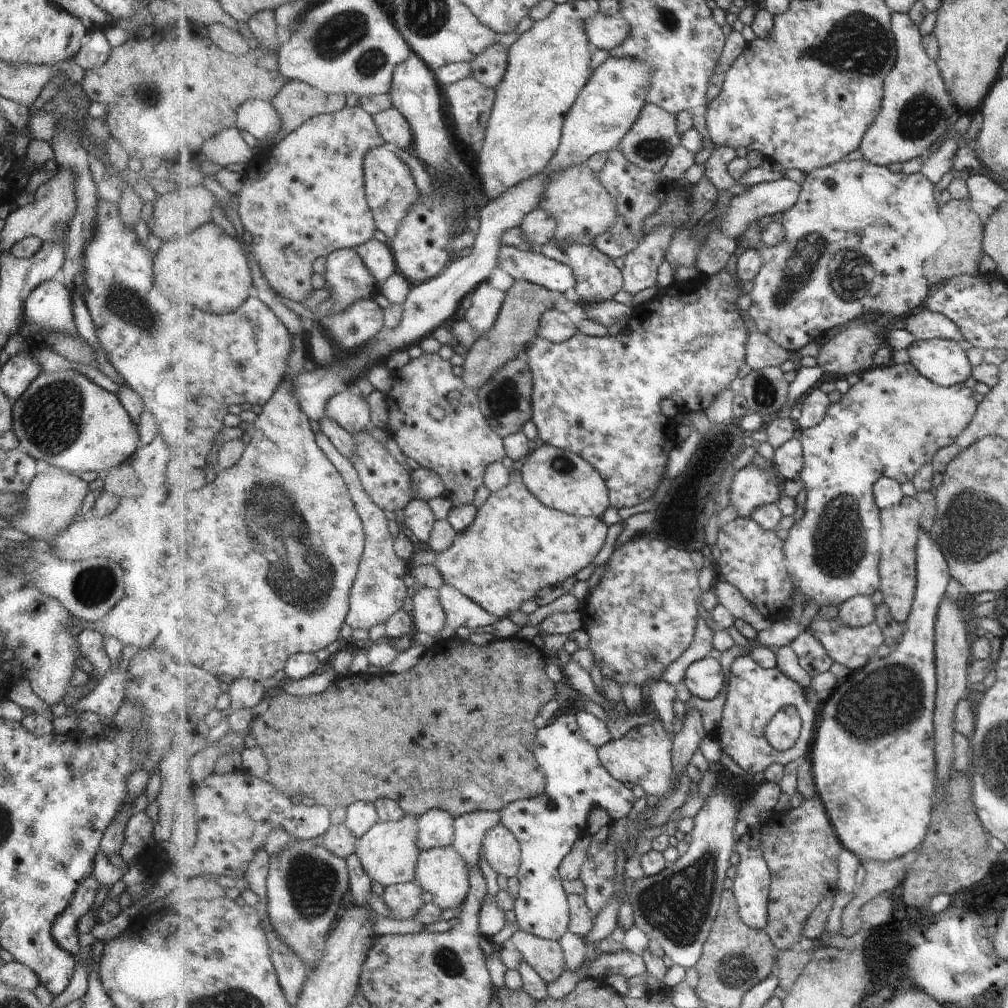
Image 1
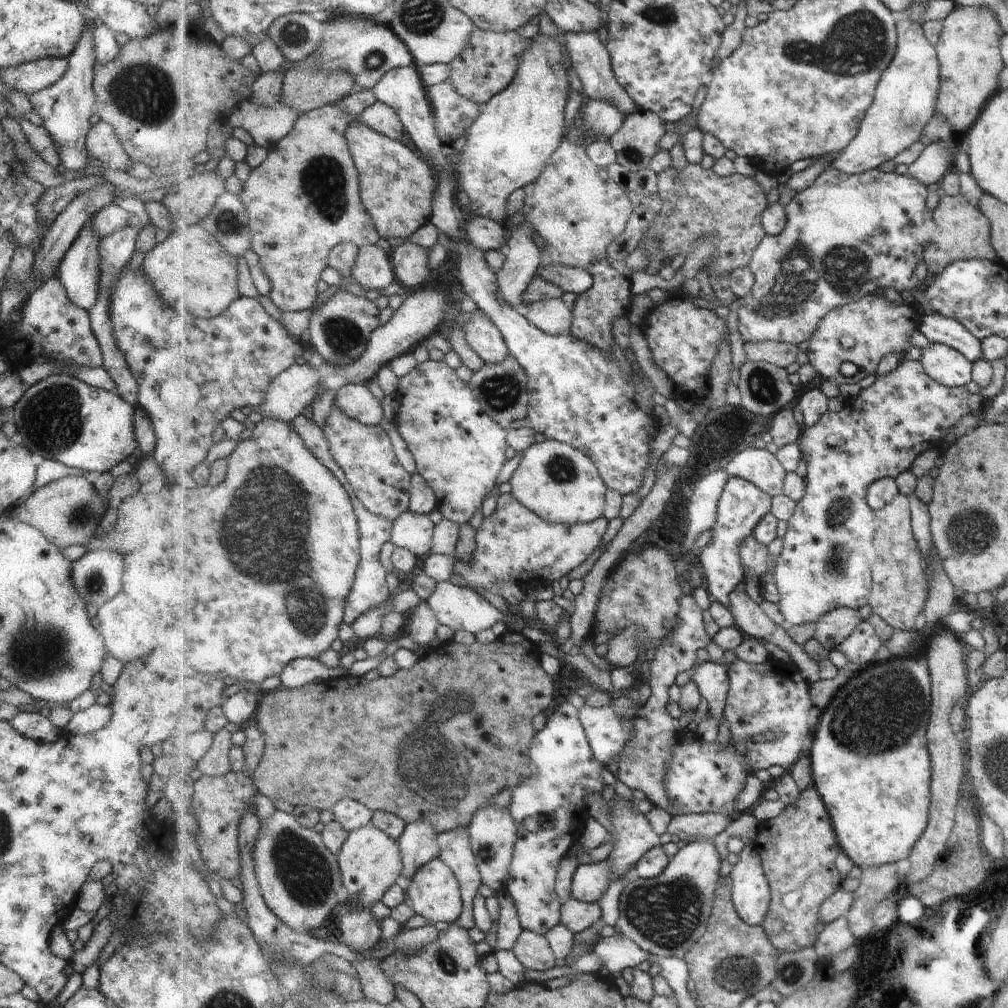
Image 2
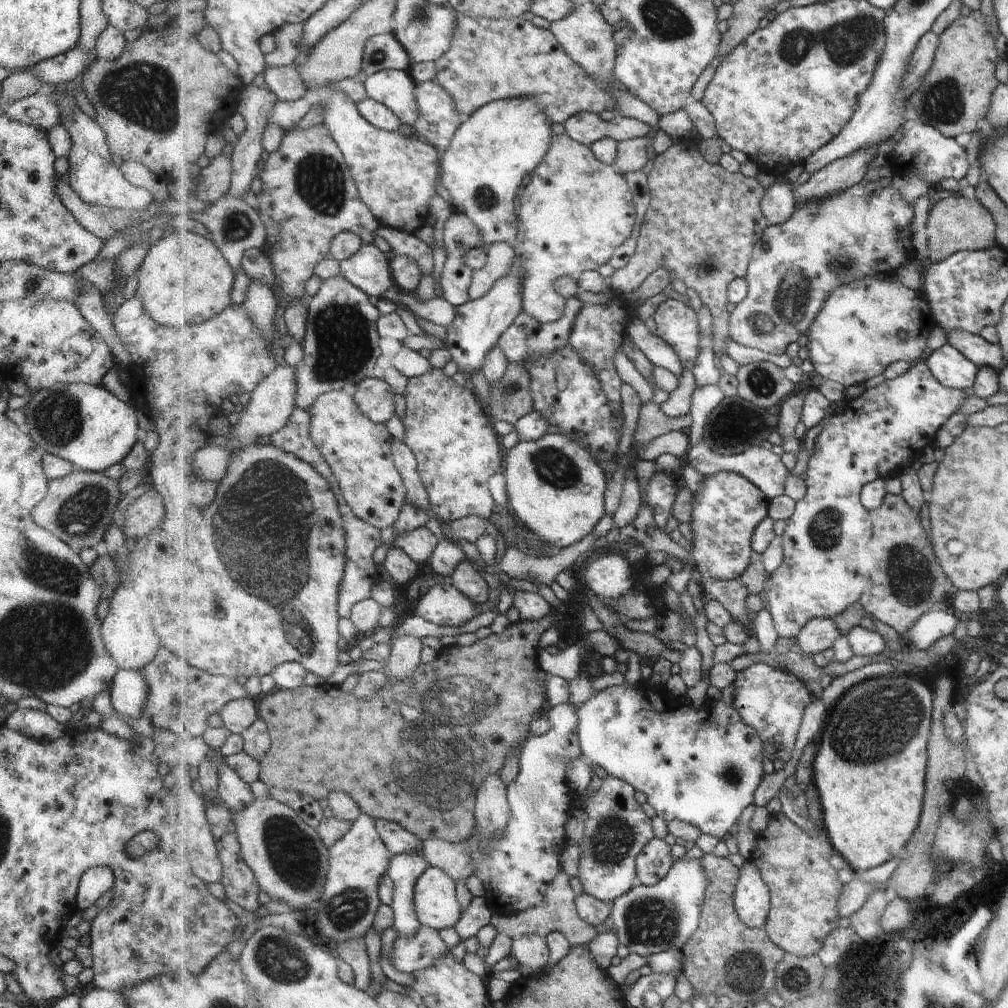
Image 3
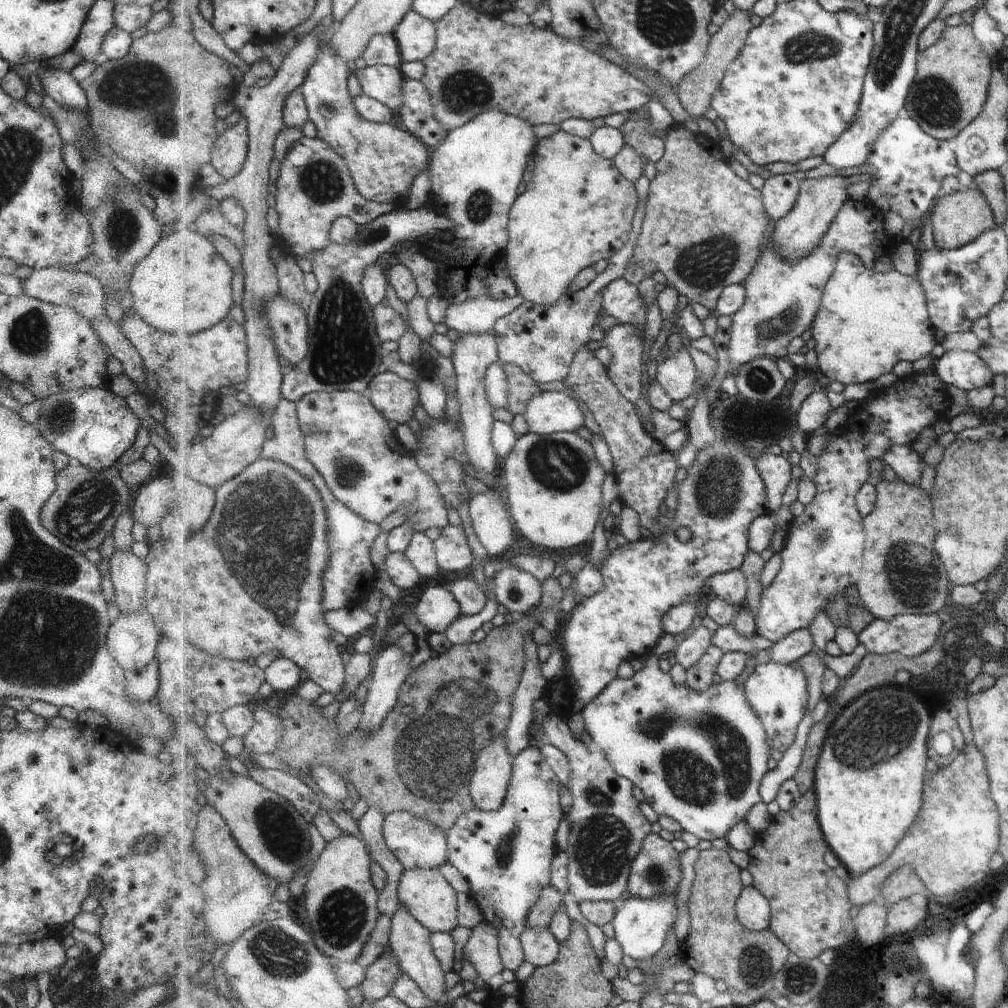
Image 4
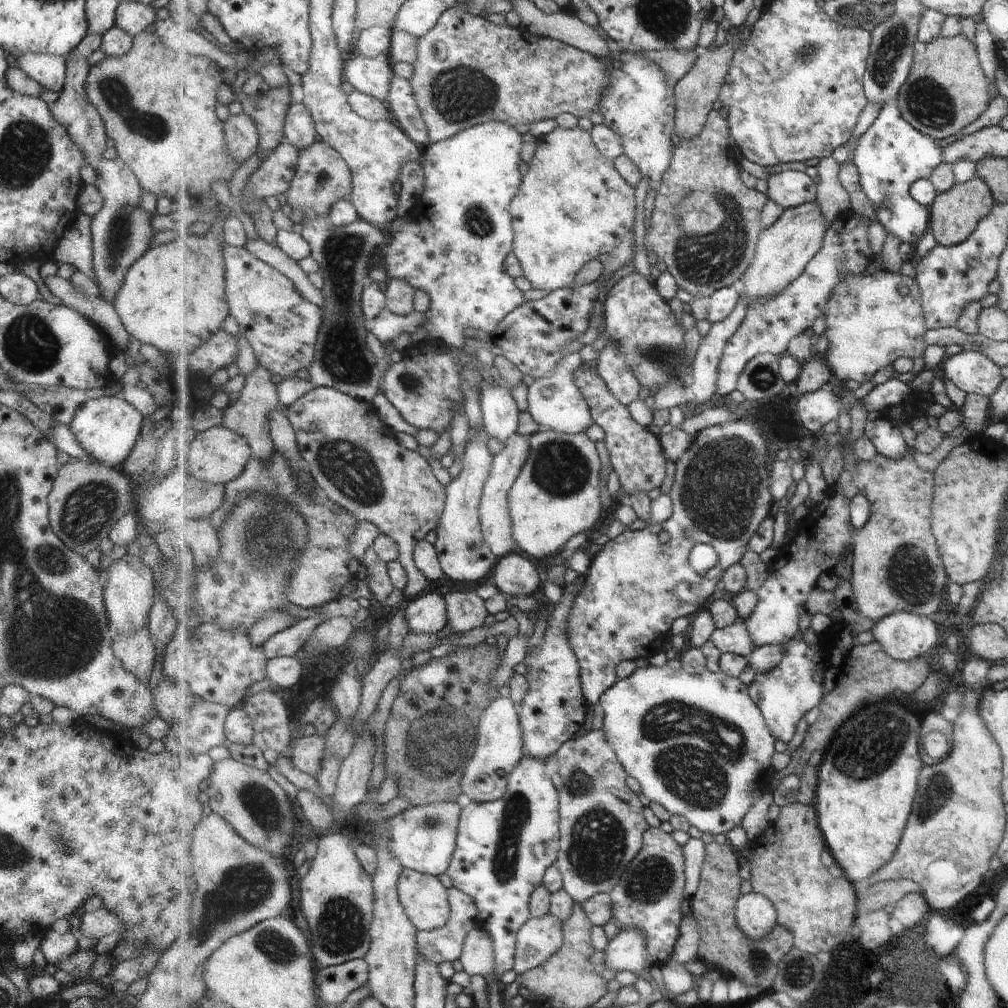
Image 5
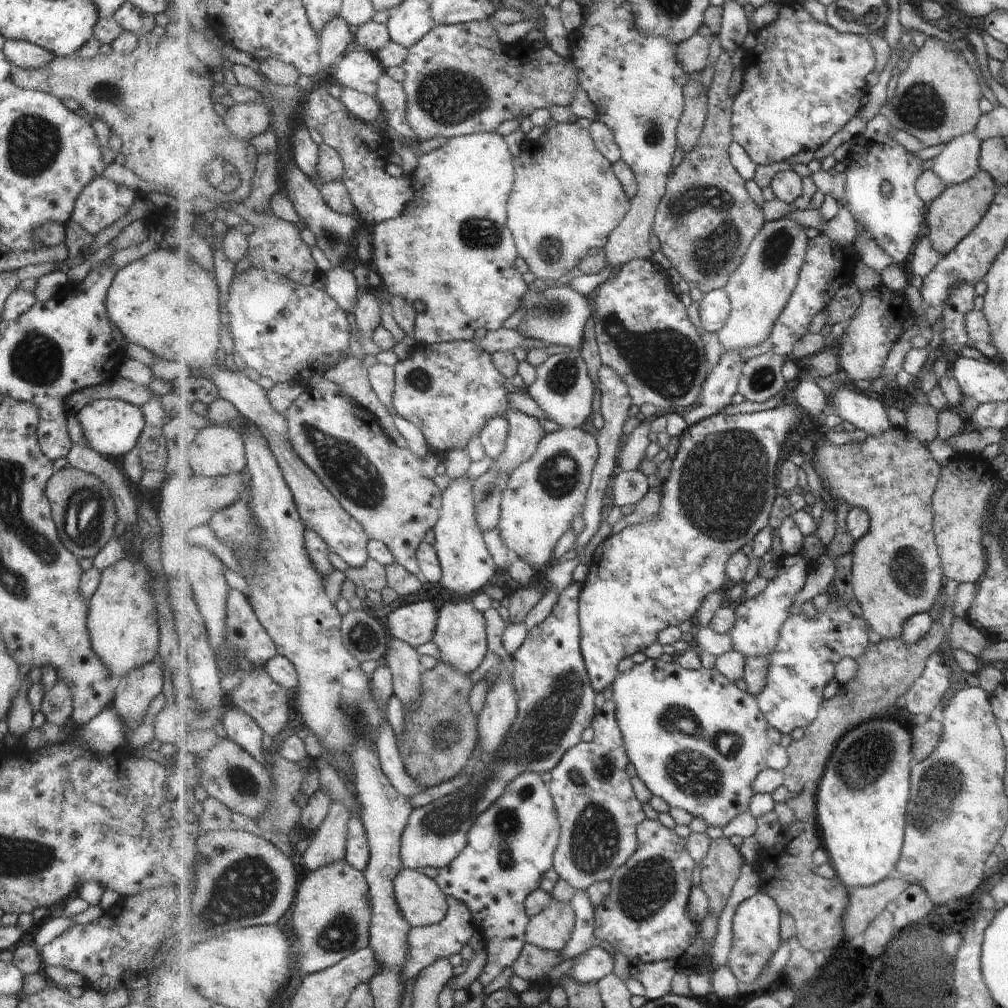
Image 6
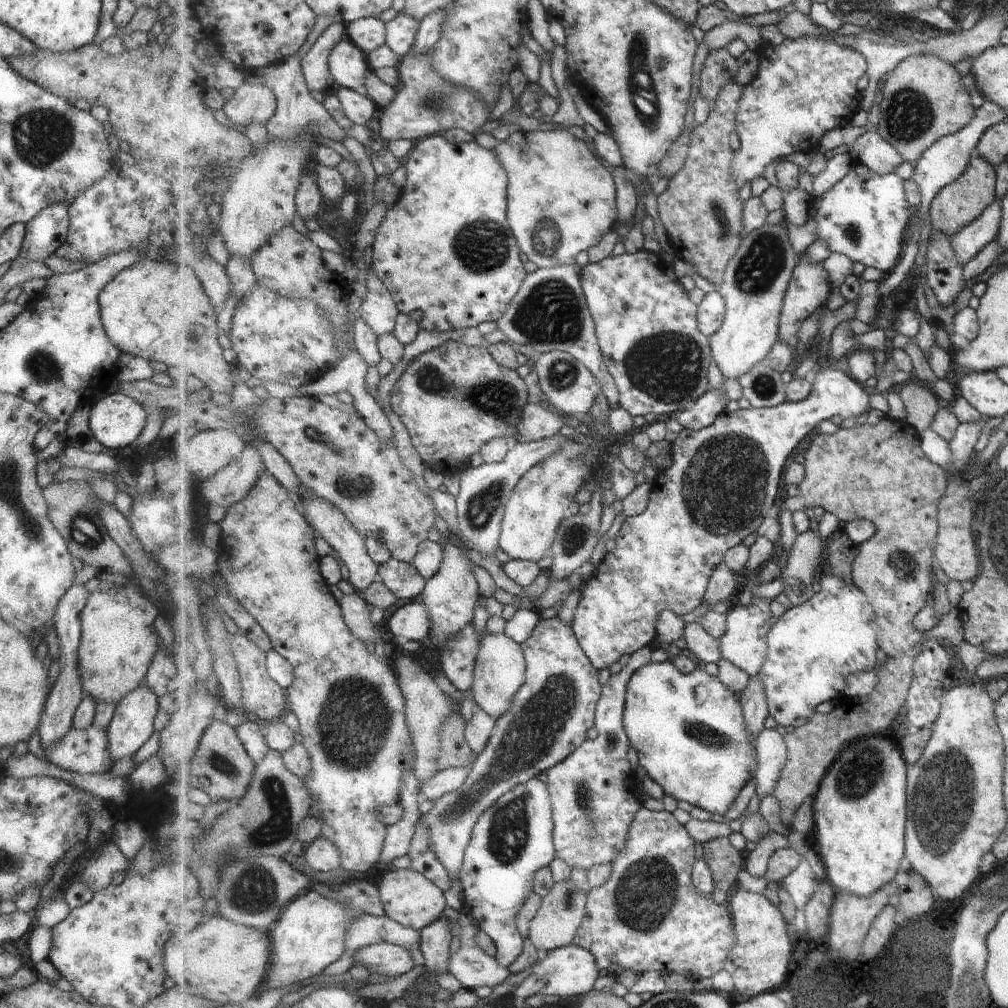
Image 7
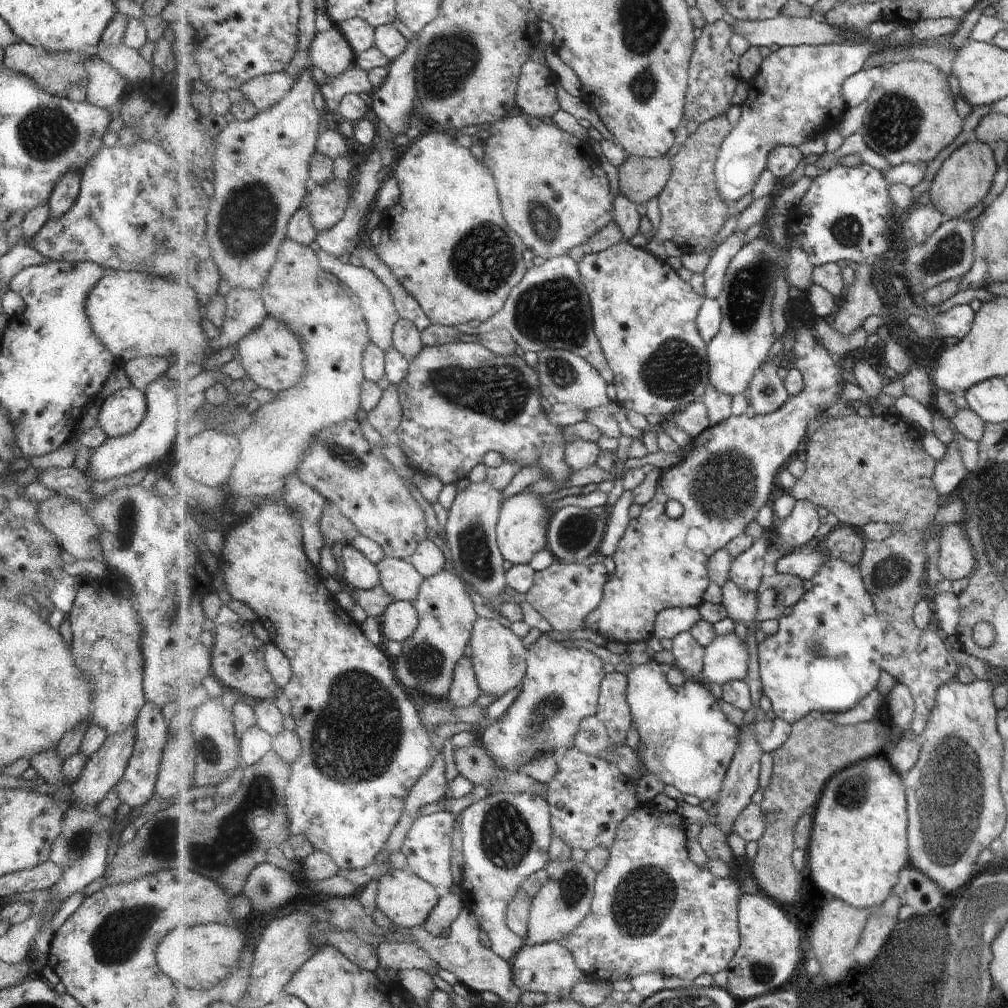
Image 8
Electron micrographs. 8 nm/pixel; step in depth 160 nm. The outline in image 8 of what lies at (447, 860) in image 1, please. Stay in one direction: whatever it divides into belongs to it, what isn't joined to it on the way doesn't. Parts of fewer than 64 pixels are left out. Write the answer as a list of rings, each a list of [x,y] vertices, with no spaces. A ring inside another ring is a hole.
[[[409,868],[393,870],[378,882],[376,906],[401,930],[424,925],[437,902],[440,902],[440,891]]]

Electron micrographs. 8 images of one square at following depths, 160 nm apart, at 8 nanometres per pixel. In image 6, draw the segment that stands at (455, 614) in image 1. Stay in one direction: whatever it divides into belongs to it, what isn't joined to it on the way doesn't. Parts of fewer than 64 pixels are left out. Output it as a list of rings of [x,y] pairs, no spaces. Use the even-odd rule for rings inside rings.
[[[431,599],[399,606],[389,615],[389,635],[414,648],[427,644],[435,637],[439,614]]]

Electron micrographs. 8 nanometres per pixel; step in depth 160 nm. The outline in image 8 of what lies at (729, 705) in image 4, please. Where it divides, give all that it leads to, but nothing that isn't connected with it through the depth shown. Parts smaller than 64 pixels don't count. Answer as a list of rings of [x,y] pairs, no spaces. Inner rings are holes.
[[[652,659],[646,664],[636,666],[634,665],[631,670],[627,671],[628,674],[628,702],[629,707],[632,708],[633,724],[640,736],[639,753],[642,762],[646,765],[647,772],[657,774],[661,780],[665,782],[667,786],[673,786],[677,791],[680,791],[682,795],[692,795],[705,802],[705,800],[711,800],[713,804],[717,803],[717,800],[721,797],[721,788],[724,786],[725,776],[728,774],[729,768],[732,765],[733,758],[736,757],[736,751],[740,745],[739,728],[727,718],[727,714],[723,712],[723,708],[719,706],[717,698],[711,694],[709,688],[699,680],[688,680],[683,686],[676,686],[673,688],[669,682],[667,682],[666,667],[657,664]]]

